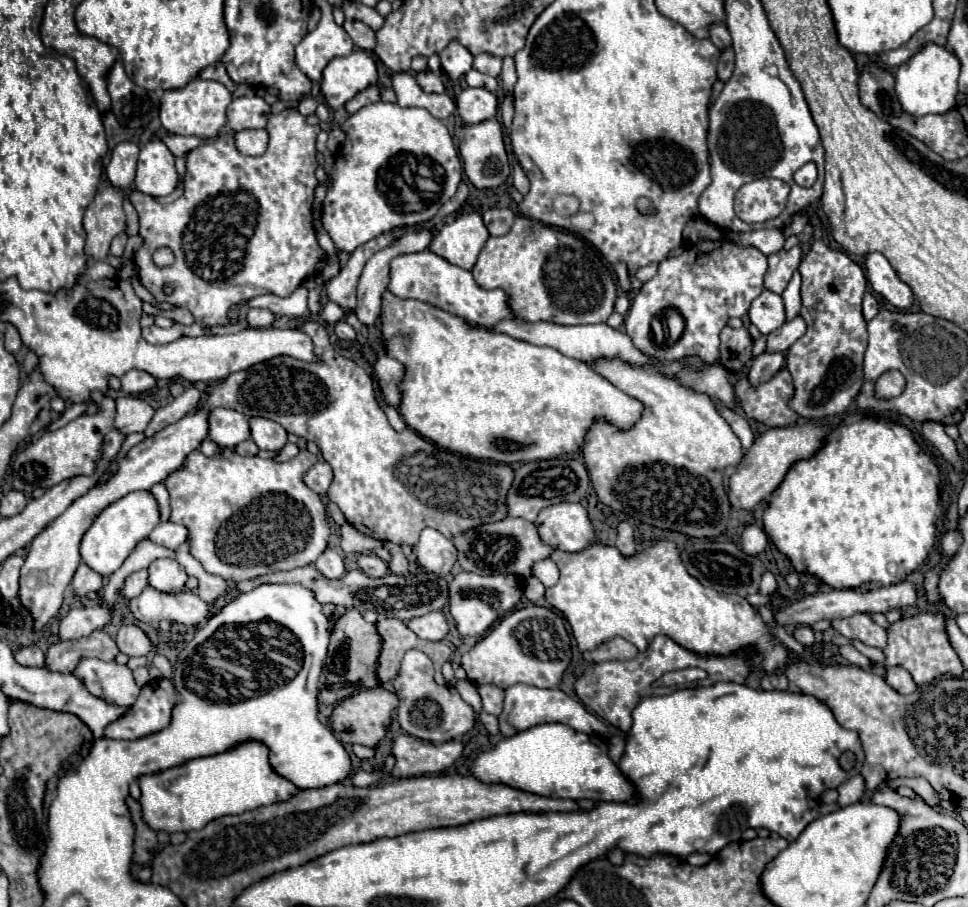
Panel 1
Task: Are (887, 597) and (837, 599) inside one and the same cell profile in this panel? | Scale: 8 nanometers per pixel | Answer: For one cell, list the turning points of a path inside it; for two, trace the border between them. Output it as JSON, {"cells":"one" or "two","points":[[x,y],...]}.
{"cells":"one","points":[[873,598]]}

